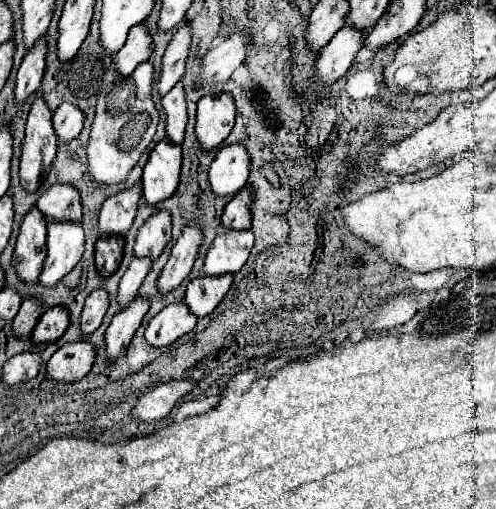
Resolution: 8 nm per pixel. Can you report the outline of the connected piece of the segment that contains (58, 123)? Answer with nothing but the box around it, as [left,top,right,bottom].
[53,103,83,143]

